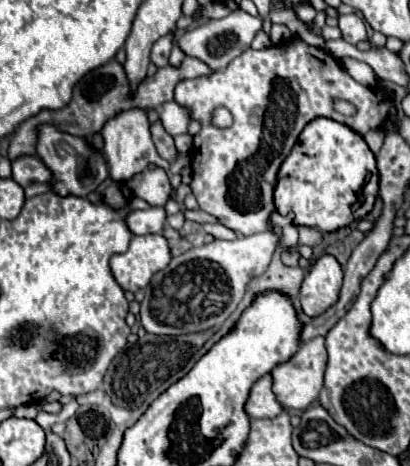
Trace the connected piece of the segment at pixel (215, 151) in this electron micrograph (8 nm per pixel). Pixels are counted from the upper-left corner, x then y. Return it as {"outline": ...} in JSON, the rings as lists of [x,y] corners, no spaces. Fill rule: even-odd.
{"outline":[[[297,37],[291,39],[287,45],[273,45],[261,51],[247,49],[243,55],[235,57],[225,67],[225,71],[215,71],[209,77],[181,81],[175,87],[175,101],[179,105],[189,107],[191,117],[201,121],[201,131],[195,135],[197,141],[193,139],[191,151],[191,169],[193,169],[191,189],[201,211],[215,215],[223,225],[243,235],[253,235],[267,229],[269,215],[275,211],[273,207],[275,175],[309,121],[317,117],[329,117],[347,125],[349,129],[363,137],[367,131],[383,127],[383,123],[389,119],[393,103],[391,97],[381,87],[365,87],[357,83],[351,75],[343,75],[341,65],[327,51],[311,47]],[[335,99],[349,101],[351,105],[355,105],[357,113],[351,117],[337,113],[333,107]],[[217,107],[225,107],[231,111],[233,115],[231,127],[219,129],[211,123],[213,111]]]}

